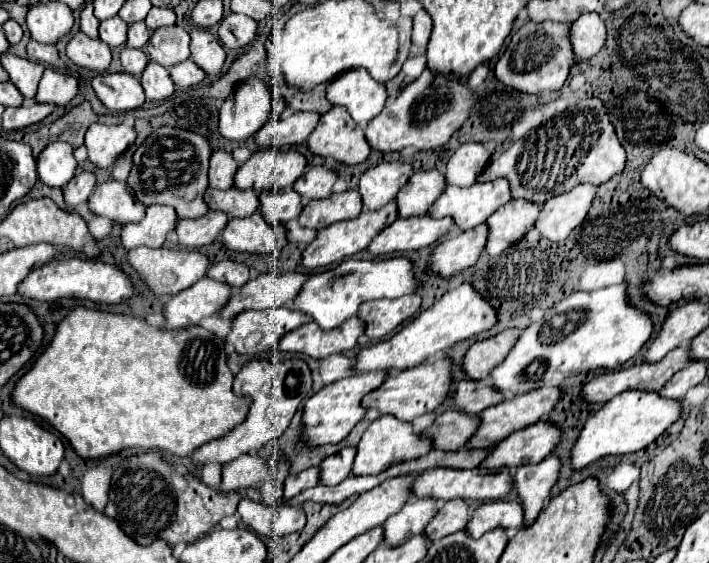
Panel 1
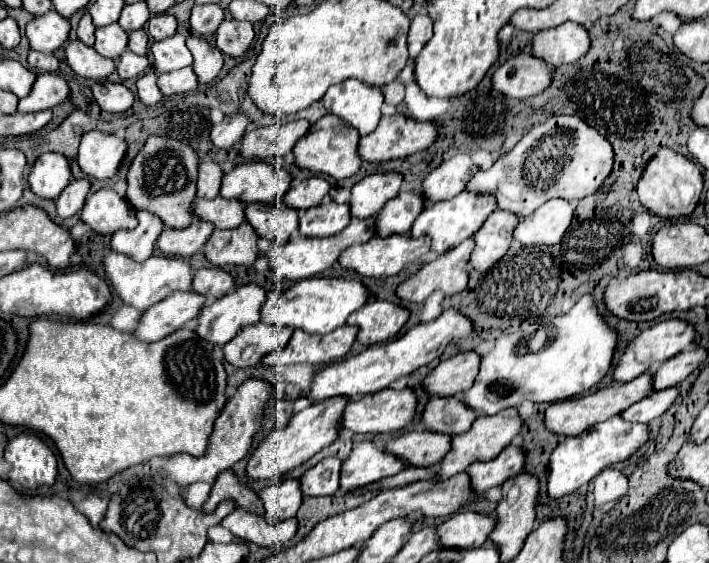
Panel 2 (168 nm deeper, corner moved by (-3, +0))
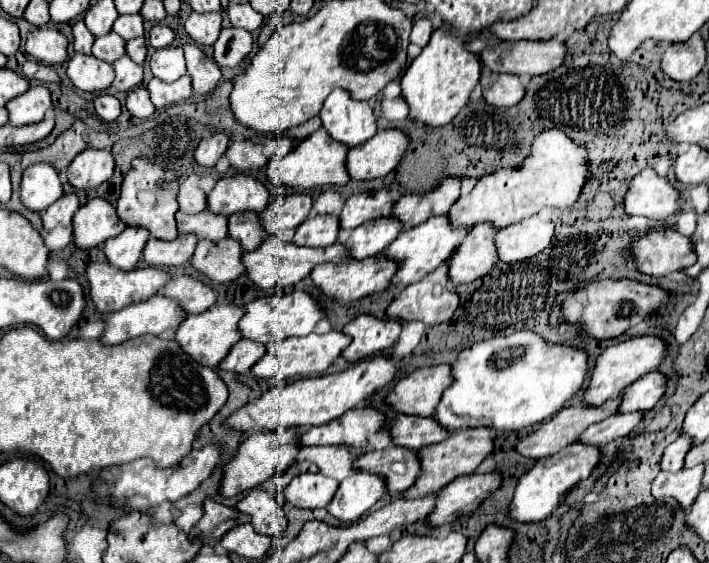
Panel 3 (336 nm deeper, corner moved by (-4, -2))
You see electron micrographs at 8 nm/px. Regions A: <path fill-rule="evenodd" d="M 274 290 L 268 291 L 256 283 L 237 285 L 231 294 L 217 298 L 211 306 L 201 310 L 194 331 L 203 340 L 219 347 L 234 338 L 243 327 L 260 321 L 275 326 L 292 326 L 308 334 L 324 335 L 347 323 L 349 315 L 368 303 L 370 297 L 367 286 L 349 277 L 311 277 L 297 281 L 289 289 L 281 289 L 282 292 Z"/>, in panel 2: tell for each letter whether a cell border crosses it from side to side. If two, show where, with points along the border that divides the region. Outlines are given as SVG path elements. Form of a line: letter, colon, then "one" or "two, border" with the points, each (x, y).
A: two, border (268, 291), (266, 299), (260, 307), (260, 320)

